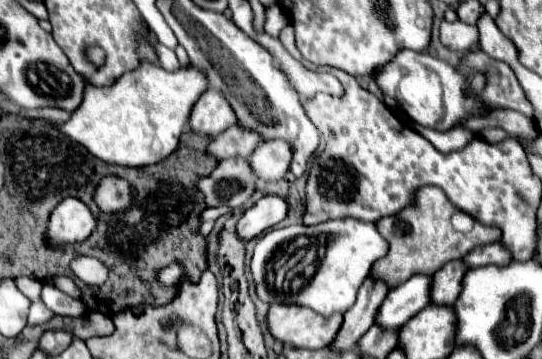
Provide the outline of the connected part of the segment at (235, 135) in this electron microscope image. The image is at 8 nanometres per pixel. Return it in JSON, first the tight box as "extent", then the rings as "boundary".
{"extent":[208,124,264,160],"boundary":[[[236,124],[236,126],[220,132],[214,138],[214,142],[208,146],[208,152],[212,156],[216,156],[218,160],[234,158],[234,156],[246,156],[248,158],[260,142],[264,142],[264,138],[258,132]]]}

